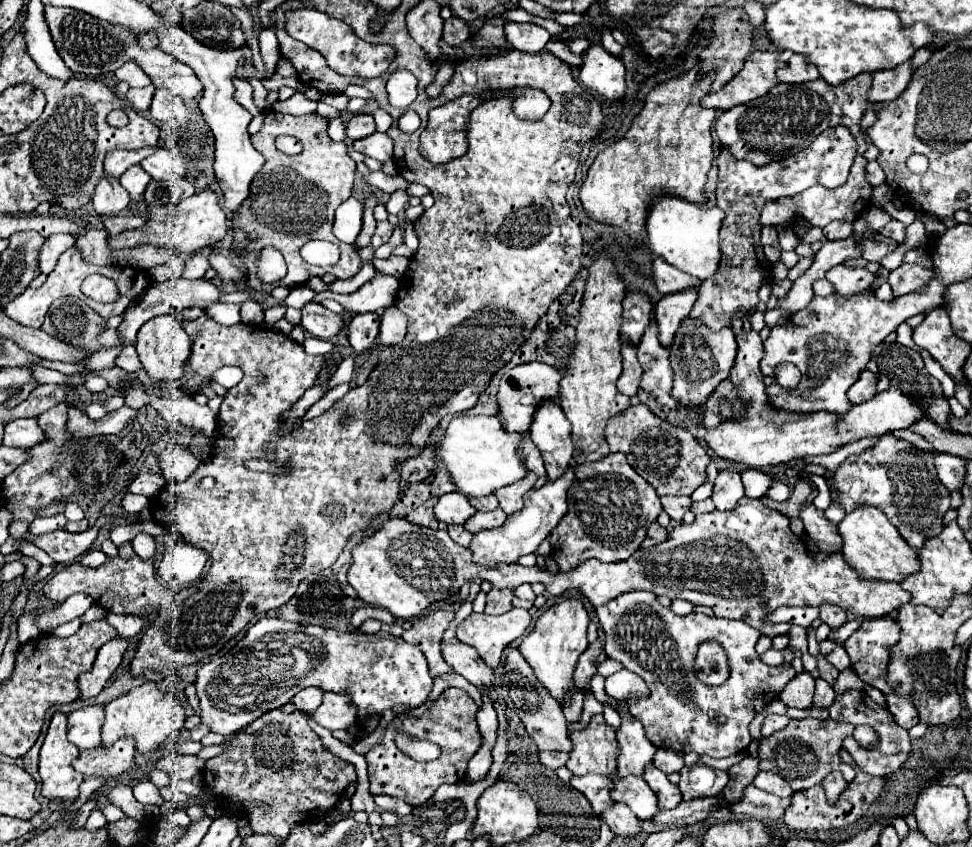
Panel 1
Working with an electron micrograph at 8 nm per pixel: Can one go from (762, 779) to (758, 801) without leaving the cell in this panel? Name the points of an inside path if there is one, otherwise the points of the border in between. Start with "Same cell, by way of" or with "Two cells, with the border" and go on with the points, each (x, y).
Two cells, with the border (753, 784), (755, 787), (757, 787), (757, 789), (761, 789), (761, 791), (764, 791), (765, 793), (770, 793), (780, 798), (787, 798), (792, 796)

